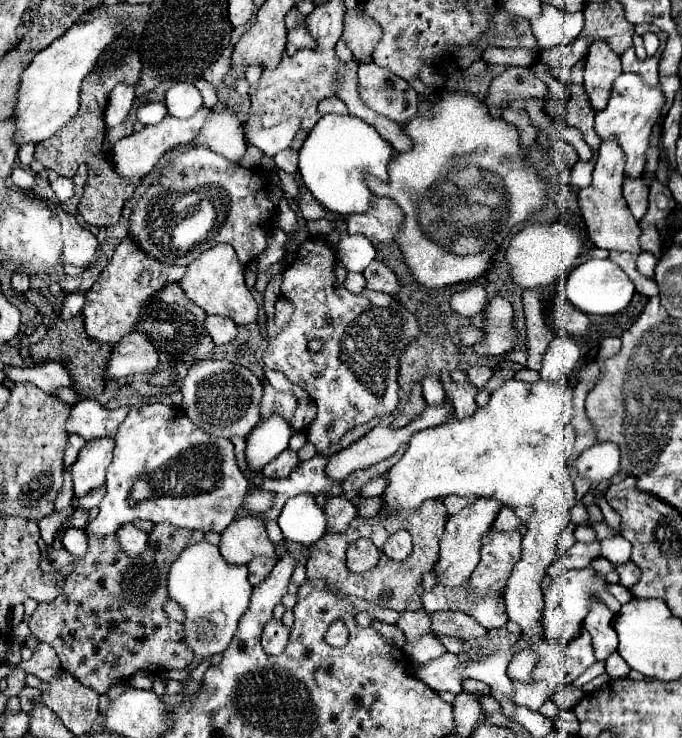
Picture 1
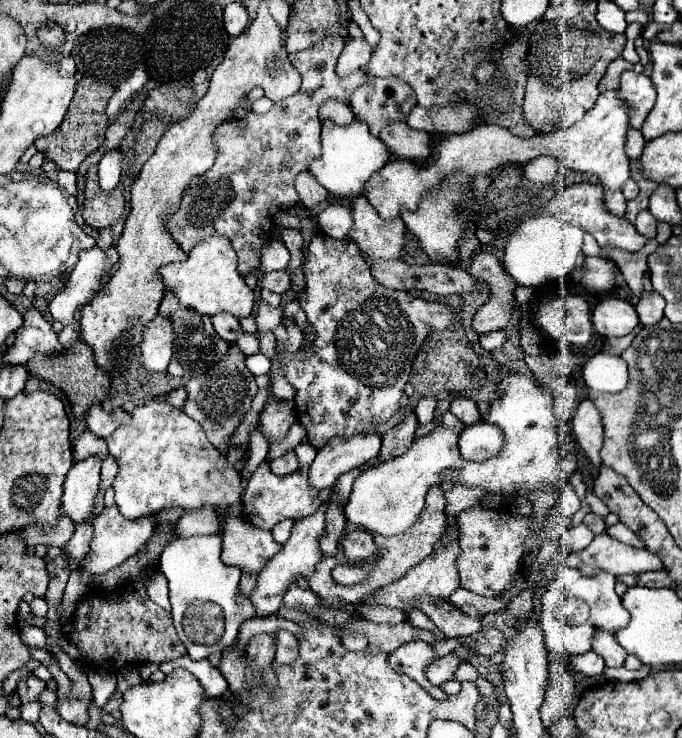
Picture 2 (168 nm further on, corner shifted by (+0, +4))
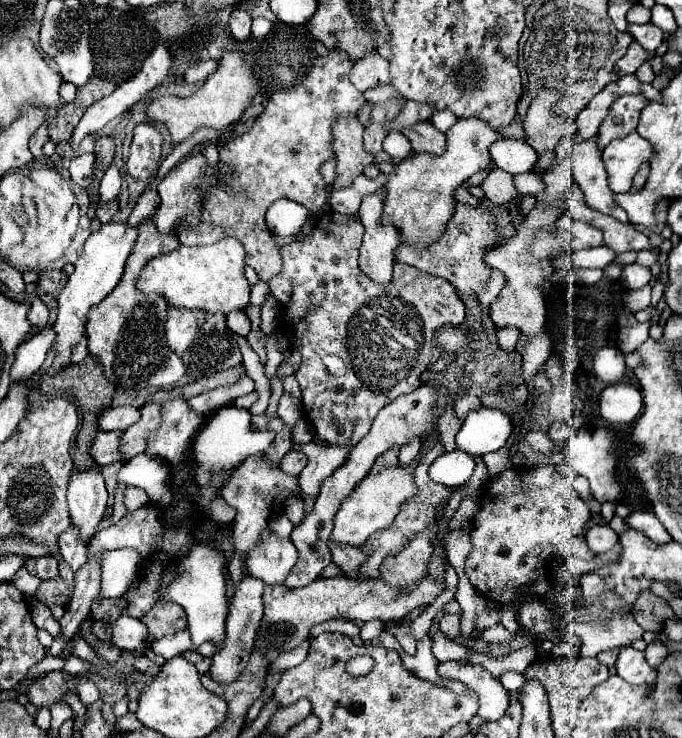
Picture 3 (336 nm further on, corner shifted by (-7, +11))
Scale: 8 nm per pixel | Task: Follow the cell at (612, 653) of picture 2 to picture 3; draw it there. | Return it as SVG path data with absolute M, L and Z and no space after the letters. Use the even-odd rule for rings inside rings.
M631 646L627 648L621 648L621 654L617 658L617 674L625 680L625 682L631 682L631 684L647 684L651 688L651 684L655 682L657 678L657 672L655 668L651 668L645 660L645 654L633 650Z

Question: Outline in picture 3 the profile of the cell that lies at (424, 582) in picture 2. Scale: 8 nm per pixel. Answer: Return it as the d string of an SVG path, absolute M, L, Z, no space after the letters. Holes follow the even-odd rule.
M347 576L317 578L315 582L303 588L265 586L263 590L265 614L257 630L253 648L263 652L265 660L271 664L283 652L289 652L301 646L309 638L309 630L313 624L319 624L331 618L343 618L357 624L363 624L373 618L383 620L383 622L399 622L413 608L431 604L443 592L443 588L445 584L437 584L435 580L431 580L431 576L427 576L427 580L419 584L419 588L411 588L411 592L387 592L387 588L379 584L379 580L369 580L367 584L359 584L359 580L351 580Z

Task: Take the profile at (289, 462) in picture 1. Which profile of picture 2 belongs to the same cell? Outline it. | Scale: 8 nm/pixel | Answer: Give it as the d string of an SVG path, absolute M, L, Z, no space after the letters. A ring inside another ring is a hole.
M288 451L288 453L284 453L282 457L270 461L270 469L272 469L276 475L288 475L288 473L294 473L298 467L300 467L300 463L298 463L294 451Z

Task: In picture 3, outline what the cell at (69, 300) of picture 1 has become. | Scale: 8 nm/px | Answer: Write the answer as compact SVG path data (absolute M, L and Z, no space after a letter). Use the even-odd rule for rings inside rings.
M47 326L43 328L39 334L31 336L27 342L23 342L17 350L17 358L15 358L15 364L11 368L11 378L13 382L21 382L21 380L27 380L31 378L45 362L45 356L47 356L47 350L51 348L55 340L55 334L53 334L53 328Z

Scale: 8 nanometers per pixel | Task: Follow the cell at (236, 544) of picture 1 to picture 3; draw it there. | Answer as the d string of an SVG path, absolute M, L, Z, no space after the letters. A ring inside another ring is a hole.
M269 534L261 538L257 548L247 554L247 570L265 584L283 584L297 562L297 548L289 538Z

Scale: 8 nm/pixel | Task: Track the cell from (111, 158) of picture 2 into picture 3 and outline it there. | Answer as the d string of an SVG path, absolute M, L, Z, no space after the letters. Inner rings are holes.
M109 166L109 170L105 172L101 184L99 184L99 194L101 194L101 200L113 200L117 198L119 194L119 188L121 188L121 174L115 166Z

